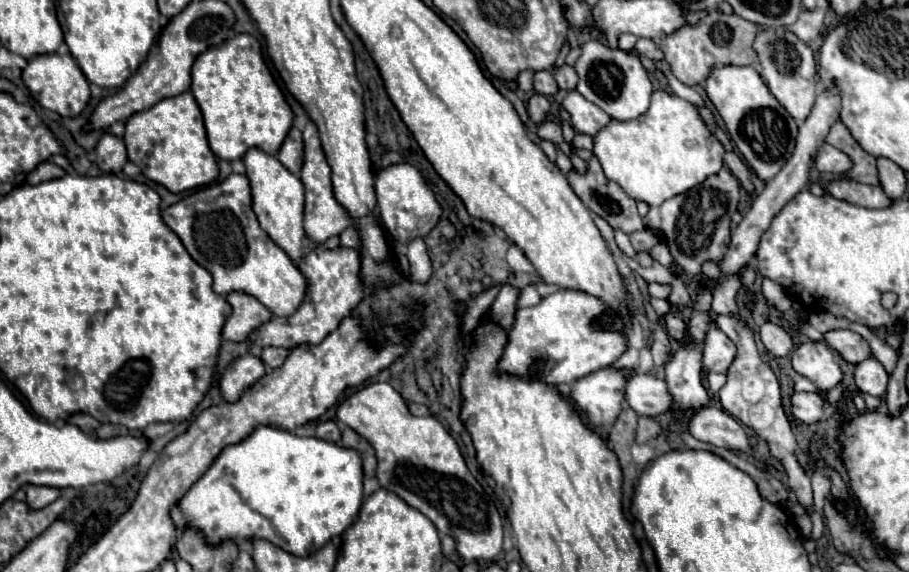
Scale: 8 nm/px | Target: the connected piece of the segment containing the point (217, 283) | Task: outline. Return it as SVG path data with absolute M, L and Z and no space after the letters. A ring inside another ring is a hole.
M231 174L221 184L211 184L207 188L201 188L177 204L163 210L163 222L179 236L179 240L185 244L187 252L193 256L195 262L199 262L203 268L207 268L213 276L213 290L221 296L227 296L229 292L245 292L255 296L271 314L275 316L291 316L295 308L299 308L305 292L305 280L303 274L297 270L297 266L289 260L289 256L267 236L267 232L259 226L253 210L251 210L251 192L247 176ZM237 184L245 186L241 190L241 204L239 210L233 214L225 200L229 192L237 192ZM205 216L209 226L195 226L197 218Z

